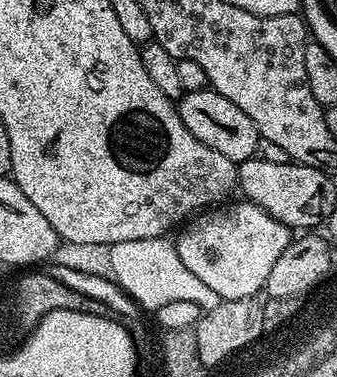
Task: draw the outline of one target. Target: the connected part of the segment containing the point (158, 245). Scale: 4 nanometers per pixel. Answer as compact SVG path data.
M156 236L139 242L119 242L110 245L108 252L110 252L109 262L113 270L112 279L142 309L155 310L159 306L167 306L167 302L195 302L195 306L210 310L219 303L215 290L211 290L203 281L195 278L195 274L191 274L187 266L183 266L183 258L179 258L176 243L172 239Z

